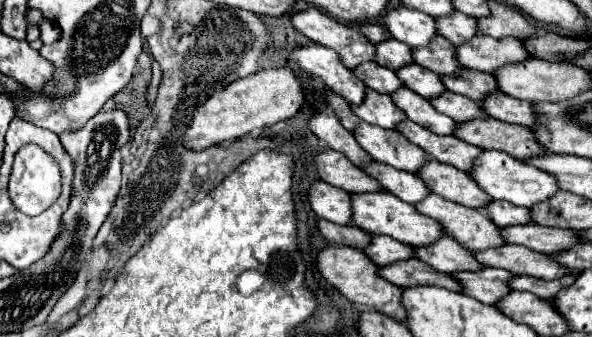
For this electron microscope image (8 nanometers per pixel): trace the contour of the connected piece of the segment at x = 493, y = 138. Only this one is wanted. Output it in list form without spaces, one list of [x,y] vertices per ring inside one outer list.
[[[483,116],[483,120],[467,120],[459,124],[455,136],[467,144],[483,150],[501,150],[517,160],[527,160],[531,156],[545,154],[543,146],[535,140],[533,132],[525,126],[505,124],[495,118]]]

